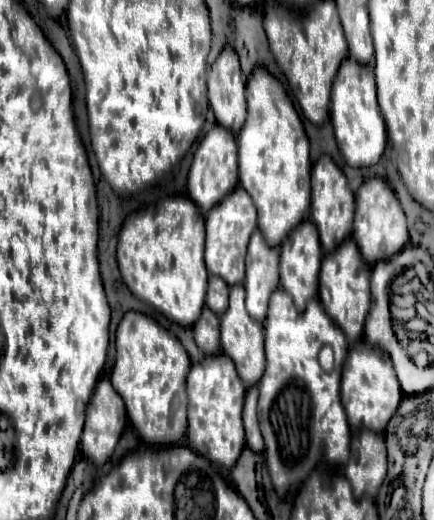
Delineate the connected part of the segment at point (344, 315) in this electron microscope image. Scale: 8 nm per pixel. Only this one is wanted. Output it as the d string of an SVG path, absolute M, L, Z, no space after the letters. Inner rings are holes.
M352 239L344 241L334 253L326 255L320 269L320 303L326 315L344 331L350 343L362 339L364 321L370 311L370 265L362 261Z

